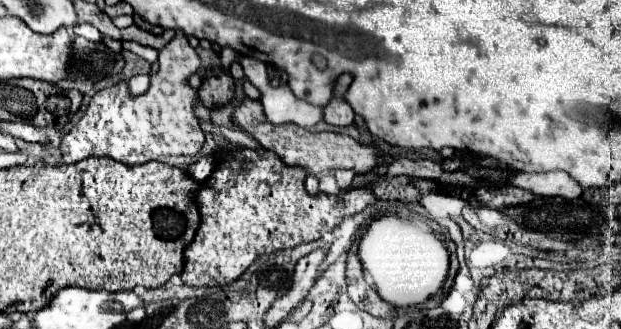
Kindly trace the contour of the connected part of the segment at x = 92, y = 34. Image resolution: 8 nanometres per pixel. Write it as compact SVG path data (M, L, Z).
M81 23L79 27L73 27L73 31L75 31L75 35L81 35L81 37L93 41L93 43L101 43L101 41L103 41L103 35L101 35L93 25Z

